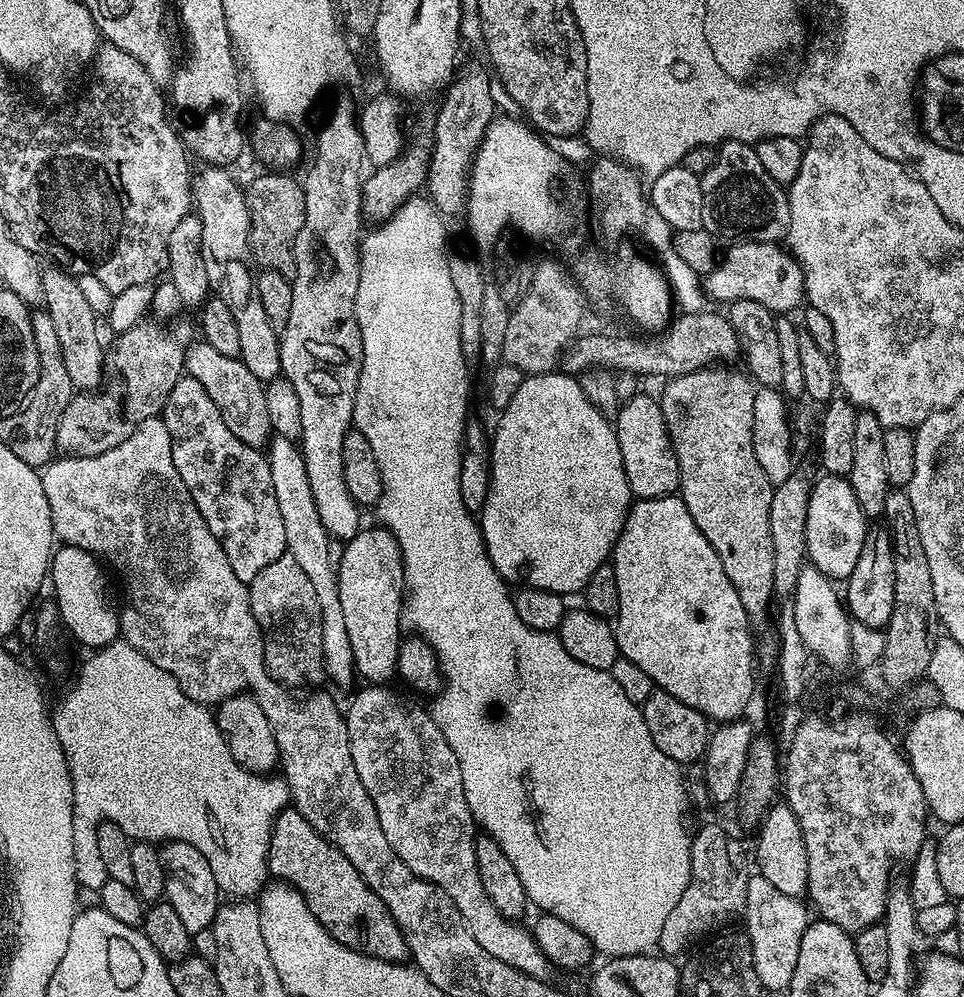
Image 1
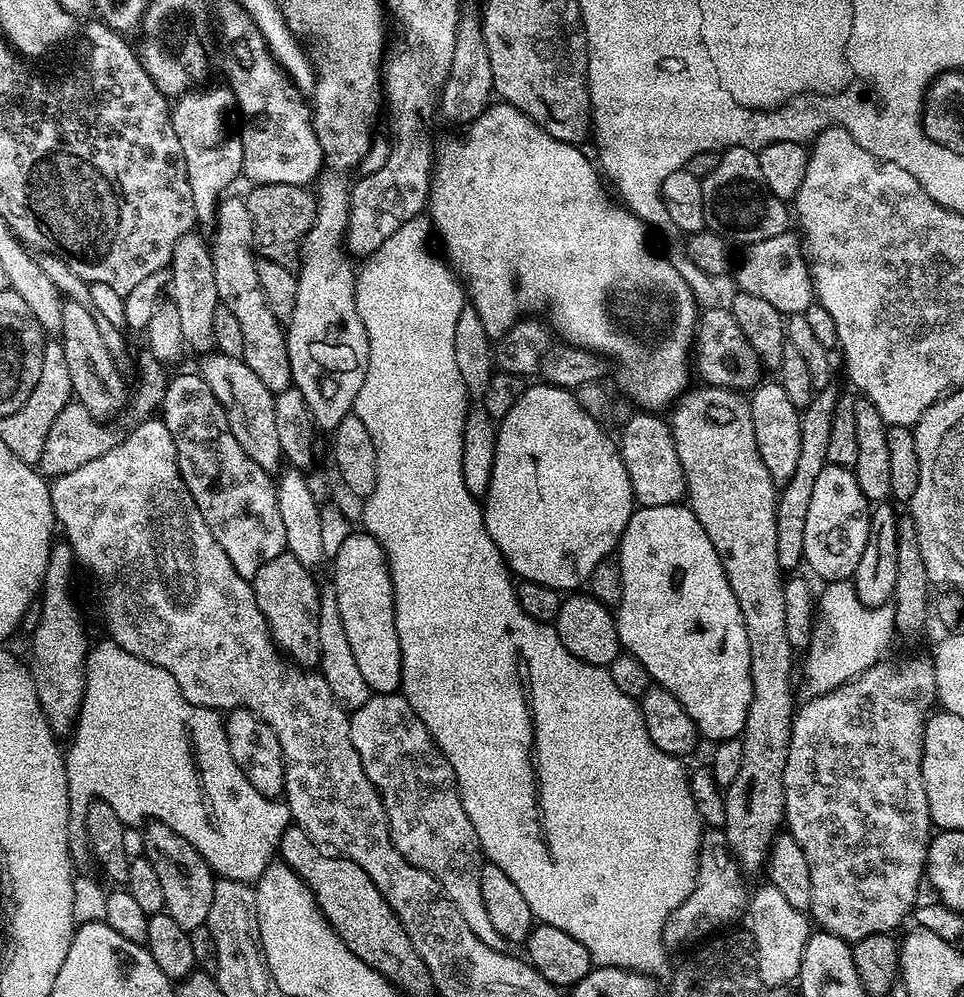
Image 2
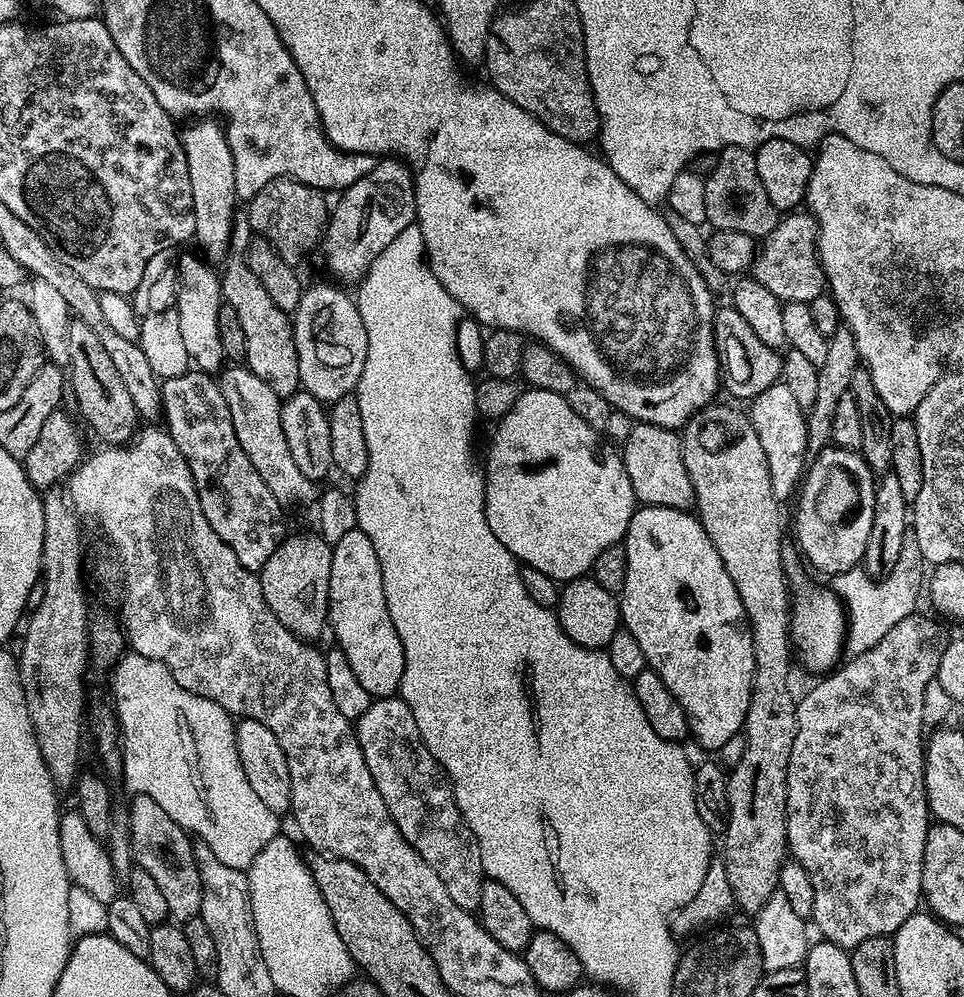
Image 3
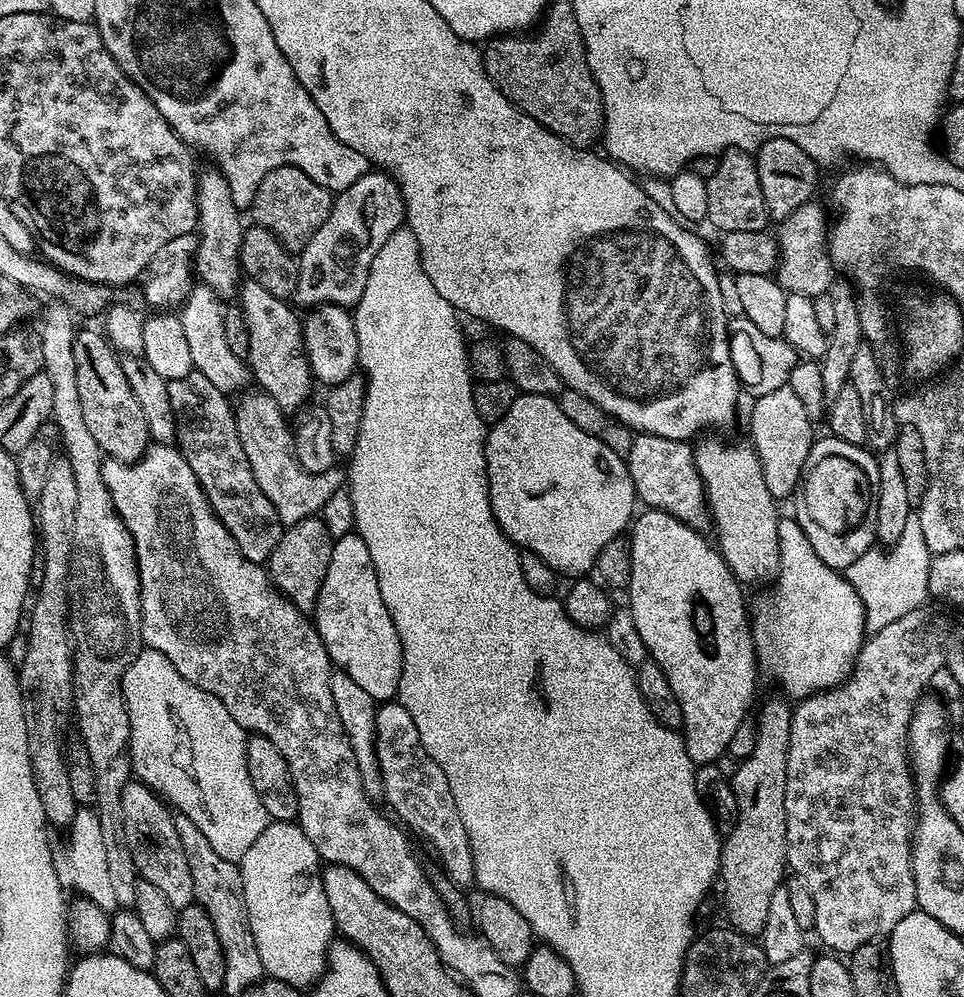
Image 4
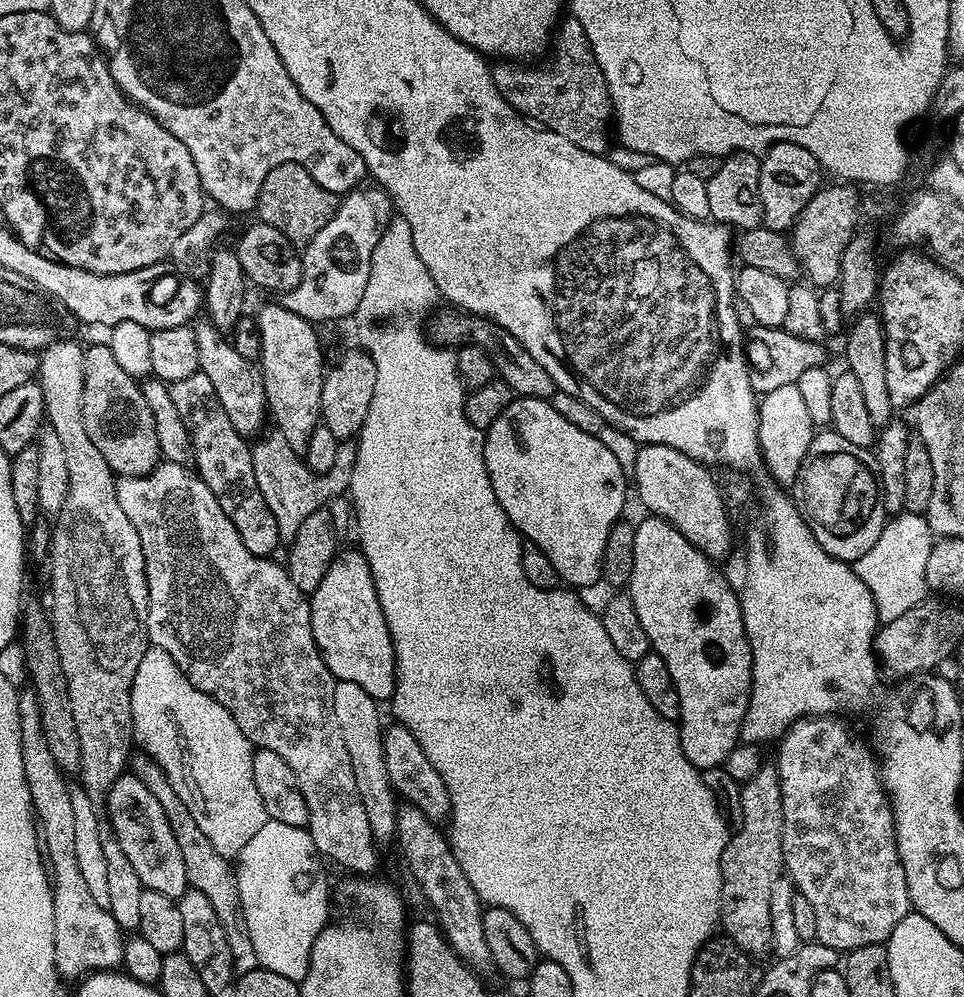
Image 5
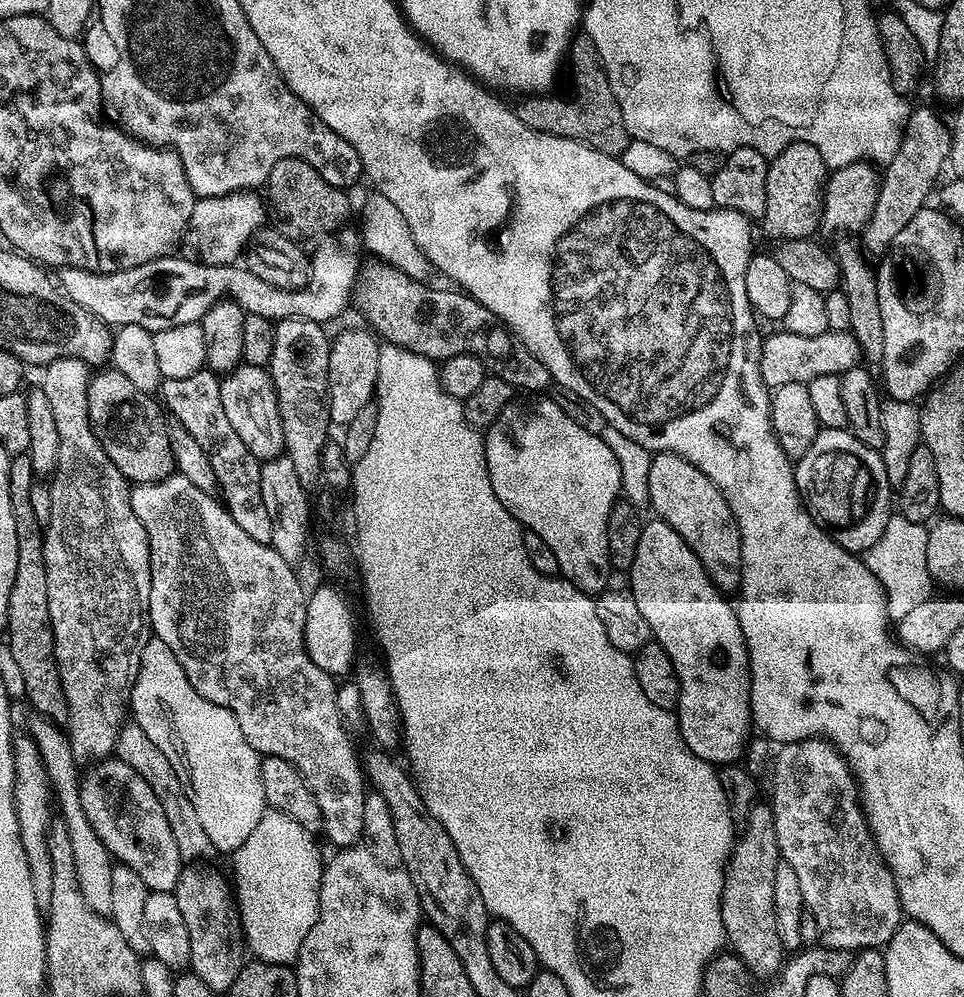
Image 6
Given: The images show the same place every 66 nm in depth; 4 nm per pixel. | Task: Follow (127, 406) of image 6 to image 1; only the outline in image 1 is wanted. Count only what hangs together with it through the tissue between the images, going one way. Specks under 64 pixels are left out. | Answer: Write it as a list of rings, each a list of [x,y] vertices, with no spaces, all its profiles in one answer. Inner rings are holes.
[[[48,266],[41,271],[42,304],[50,314],[50,319],[58,333],[58,343],[62,345],[62,358],[66,358],[66,370],[70,373],[70,382],[76,390],[99,389],[104,378],[105,345],[100,345],[100,332],[96,329],[98,314],[86,302],[78,282],[71,272],[59,267]]]

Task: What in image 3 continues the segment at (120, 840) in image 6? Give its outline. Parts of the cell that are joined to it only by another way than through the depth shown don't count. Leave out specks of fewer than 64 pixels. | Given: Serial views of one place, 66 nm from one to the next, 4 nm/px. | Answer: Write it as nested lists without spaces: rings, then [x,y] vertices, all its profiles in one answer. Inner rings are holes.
[[[135,795],[132,804],[127,805],[128,829],[132,842],[132,859],[135,867],[146,870],[162,890],[169,906],[168,915],[173,921],[185,922],[199,917],[202,906],[202,878],[198,862],[194,858],[193,837],[154,802],[154,798]]]

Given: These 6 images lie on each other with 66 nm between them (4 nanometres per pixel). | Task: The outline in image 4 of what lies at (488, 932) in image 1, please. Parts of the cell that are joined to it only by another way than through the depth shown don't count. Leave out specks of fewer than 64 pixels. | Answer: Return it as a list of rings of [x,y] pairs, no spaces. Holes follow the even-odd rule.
[[[384,702],[377,707],[376,746],[384,787],[382,800],[392,807],[391,815],[413,837],[421,836],[432,847],[447,879],[457,886],[471,885],[476,878],[474,856],[466,828],[462,826],[462,817],[458,815],[458,806],[454,806],[454,794],[450,794],[450,782],[446,782],[442,766],[426,754],[426,746],[422,746],[422,738],[418,738],[418,726],[414,726],[414,718],[410,718],[398,702]]]

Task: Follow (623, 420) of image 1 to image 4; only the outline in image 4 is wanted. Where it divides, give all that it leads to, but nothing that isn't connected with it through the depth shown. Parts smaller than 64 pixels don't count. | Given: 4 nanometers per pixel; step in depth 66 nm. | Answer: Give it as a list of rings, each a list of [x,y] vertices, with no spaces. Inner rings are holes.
[[[640,434],[635,437],[626,457],[628,473],[634,482],[636,499],[641,505],[678,518],[691,528],[699,529],[710,520],[708,496],[694,462],[694,448],[682,440]]]

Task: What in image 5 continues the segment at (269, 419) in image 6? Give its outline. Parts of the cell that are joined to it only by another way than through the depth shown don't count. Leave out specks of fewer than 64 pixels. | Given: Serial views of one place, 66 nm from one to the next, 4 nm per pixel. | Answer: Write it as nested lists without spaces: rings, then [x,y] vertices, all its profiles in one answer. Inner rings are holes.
[[[207,322],[200,323],[195,325],[200,371],[206,374],[206,378],[210,378],[214,394],[218,394],[218,402],[222,402],[222,410],[226,410],[226,418],[234,422],[234,430],[238,430],[245,438],[255,437],[261,431],[259,428],[263,426],[264,420],[266,424],[268,410],[259,363],[242,358],[242,354],[234,350],[220,329]]]

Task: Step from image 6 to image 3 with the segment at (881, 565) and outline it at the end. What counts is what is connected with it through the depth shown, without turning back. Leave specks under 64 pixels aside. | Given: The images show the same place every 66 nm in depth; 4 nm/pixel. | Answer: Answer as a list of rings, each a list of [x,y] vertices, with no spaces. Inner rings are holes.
[[[909,534],[904,537],[902,554],[894,570],[887,576],[875,580],[863,567],[857,566],[831,577],[830,587],[839,596],[846,613],[846,652],[849,652],[849,657],[860,656],[878,646],[878,642],[882,642],[882,638],[886,638],[886,634],[890,634],[890,630],[902,622],[902,618],[917,611],[916,595],[922,592],[920,564],[920,548],[916,545],[915,535]]]

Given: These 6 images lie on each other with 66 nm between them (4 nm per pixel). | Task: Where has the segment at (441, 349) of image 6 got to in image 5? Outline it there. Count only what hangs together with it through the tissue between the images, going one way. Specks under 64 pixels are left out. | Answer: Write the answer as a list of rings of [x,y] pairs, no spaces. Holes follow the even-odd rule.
[[[455,306],[445,309],[445,312],[437,311],[431,317],[432,325],[427,325],[426,332],[431,343],[453,350],[466,344],[480,344],[492,362],[495,375],[506,381],[517,397],[551,400],[552,395],[558,391],[554,378],[550,378],[550,374],[542,370],[541,364],[530,355],[530,350],[526,350],[526,346],[522,346],[522,342],[518,342],[518,338],[514,338],[510,330],[502,330],[502,326],[498,326],[493,320],[462,312]]]

